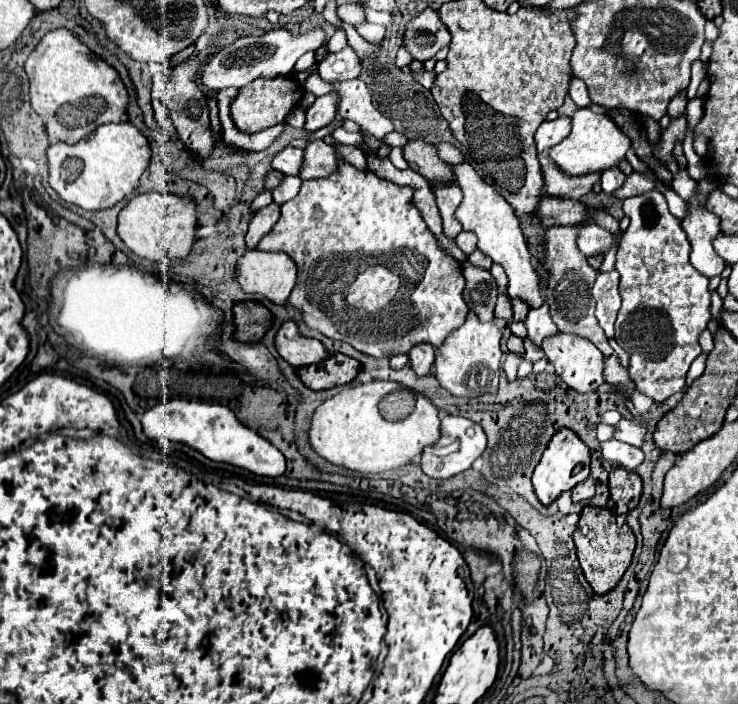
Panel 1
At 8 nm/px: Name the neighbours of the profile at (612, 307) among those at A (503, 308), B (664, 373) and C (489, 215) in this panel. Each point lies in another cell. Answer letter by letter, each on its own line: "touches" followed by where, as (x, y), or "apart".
A: apart
B: touches (621, 301)
C: apart

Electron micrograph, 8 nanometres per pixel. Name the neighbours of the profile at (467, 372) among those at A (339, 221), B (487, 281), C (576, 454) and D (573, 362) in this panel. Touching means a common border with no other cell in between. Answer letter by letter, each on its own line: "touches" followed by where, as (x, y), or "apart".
A: touches (453, 331)
B: touches (479, 318)
C: apart
D: apart

